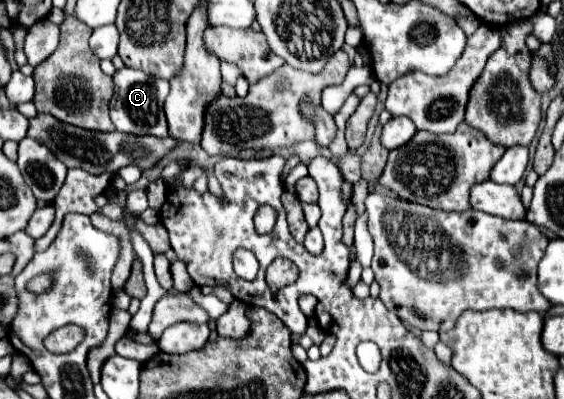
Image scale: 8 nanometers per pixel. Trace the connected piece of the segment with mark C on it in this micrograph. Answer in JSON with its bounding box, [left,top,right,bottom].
[111,67,169,137]

